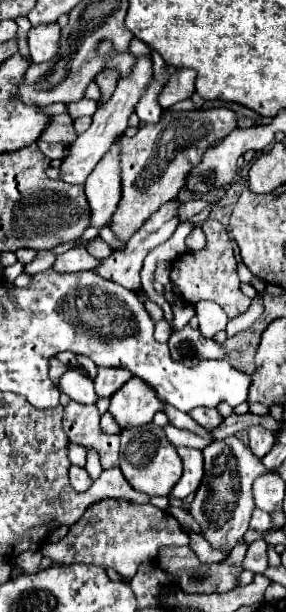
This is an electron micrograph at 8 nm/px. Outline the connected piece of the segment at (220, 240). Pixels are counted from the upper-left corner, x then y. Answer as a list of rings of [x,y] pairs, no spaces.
[[[206,219],[204,225],[202,225],[202,231],[206,233],[206,247],[200,249],[200,251],[190,251],[188,255],[180,255],[172,263],[170,283],[172,283],[174,289],[180,291],[180,297],[186,303],[194,305],[200,299],[214,301],[232,319],[232,317],[244,313],[250,305],[250,297],[246,297],[240,291],[240,279],[238,279],[236,259],[234,259],[234,251],[232,251],[232,239],[228,237],[222,223],[218,223],[214,219]]]

